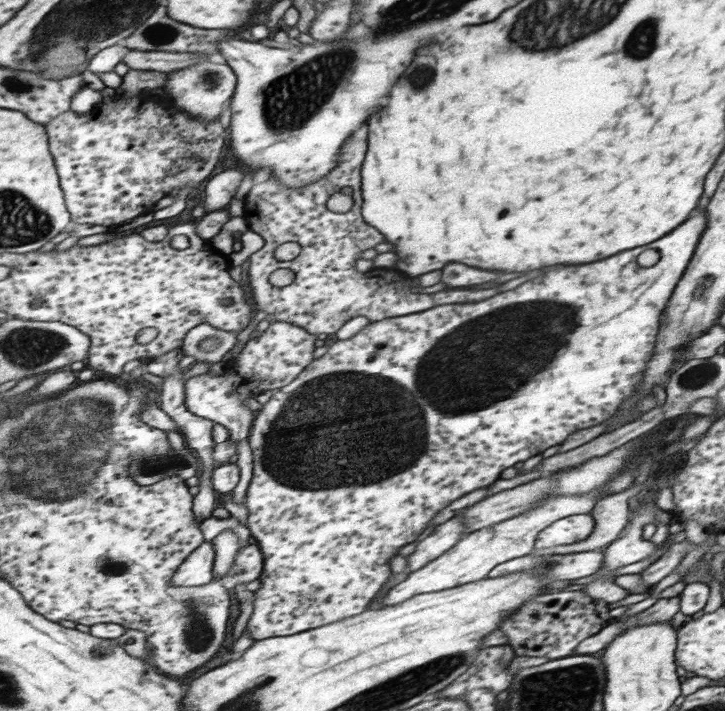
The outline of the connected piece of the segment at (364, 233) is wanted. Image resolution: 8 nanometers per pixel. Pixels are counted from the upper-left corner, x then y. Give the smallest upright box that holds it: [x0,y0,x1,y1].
[243,140,497,336]

